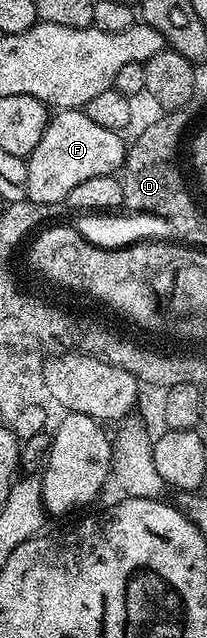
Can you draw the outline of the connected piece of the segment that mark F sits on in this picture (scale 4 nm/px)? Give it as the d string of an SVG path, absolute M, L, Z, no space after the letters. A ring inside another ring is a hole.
M60 109L49 118L46 129L42 133L42 141L32 150L32 154L27 156L28 176L26 177L27 198L36 203L50 203L60 205L67 200L70 189L82 181L90 181L90 177L102 177L119 172L124 166L124 156L126 154L126 143L123 143L121 132L102 129L102 125L97 125L86 117L83 109Z

